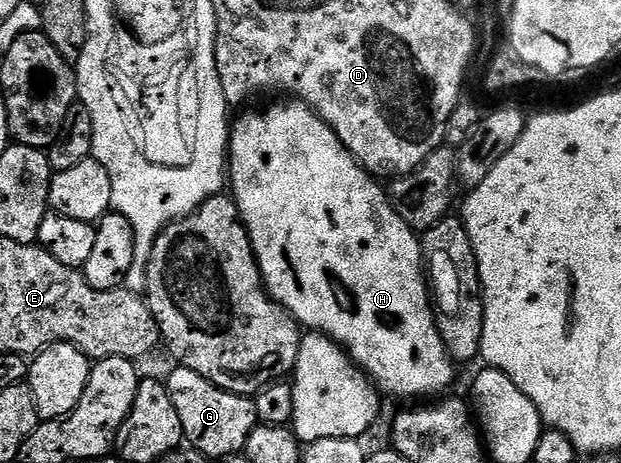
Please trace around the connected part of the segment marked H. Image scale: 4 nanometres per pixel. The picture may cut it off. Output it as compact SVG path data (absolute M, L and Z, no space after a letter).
M298 98L284 100L287 100L284 104L275 104L264 112L251 112L248 116L241 117L236 124L234 121L229 132L229 188L232 188L230 191L233 193L234 202L251 239L255 261L258 262L259 272L263 275L263 287L304 329L330 336L336 344L342 346L347 355L371 377L380 393L388 392L389 395L400 396L403 400L409 399L410 396L431 398L436 394L446 393L443 391L455 380L457 364L451 359L451 353L448 352L447 344L441 338L435 321L433 296L429 291L429 277L423 259L423 245L416 229L403 221L398 207L392 203L389 196L387 201L387 196L379 185L382 183L351 155L351 151L340 142L334 130L316 112L312 112L308 104Z

